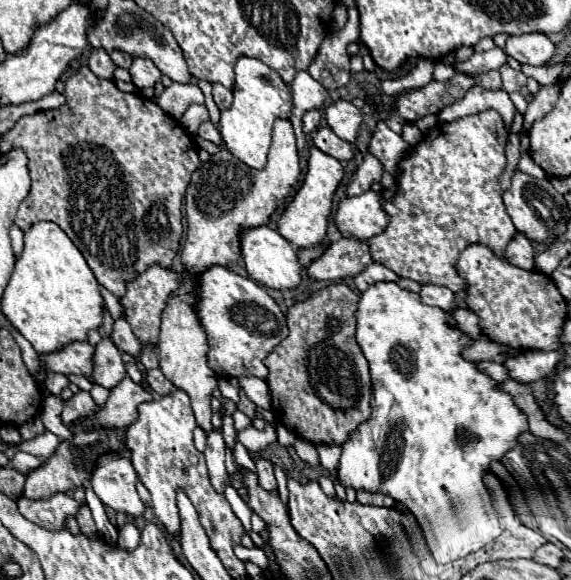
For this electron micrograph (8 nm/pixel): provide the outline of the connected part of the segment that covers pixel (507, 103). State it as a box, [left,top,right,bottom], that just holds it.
[437,85,515,129]

